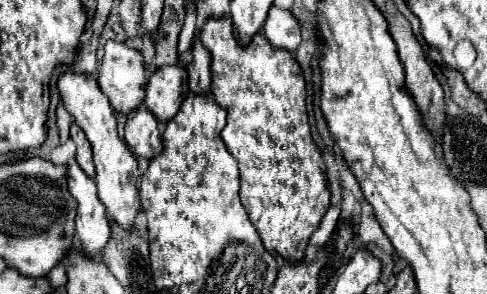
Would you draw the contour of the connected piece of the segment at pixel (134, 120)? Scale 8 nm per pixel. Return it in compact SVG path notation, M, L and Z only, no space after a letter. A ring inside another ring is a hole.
M140 108L128 116L124 140L138 158L152 160L162 152L158 120L146 108Z

